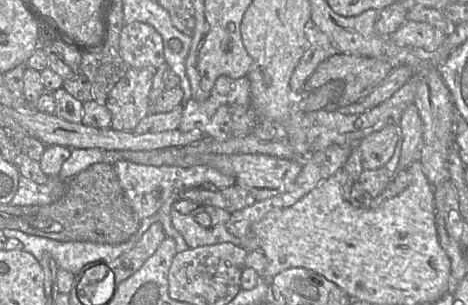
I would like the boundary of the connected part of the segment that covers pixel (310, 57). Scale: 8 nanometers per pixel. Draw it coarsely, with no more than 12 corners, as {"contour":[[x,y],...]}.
{"contour":[[310,20],[305,27],[307,49],[289,82],[303,92],[308,78],[333,54],[328,36]]}

